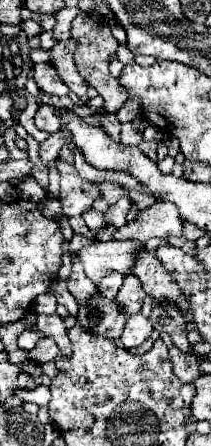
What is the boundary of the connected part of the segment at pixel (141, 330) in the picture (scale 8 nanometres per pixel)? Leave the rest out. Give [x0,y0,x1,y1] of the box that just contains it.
[121,313,153,349]

